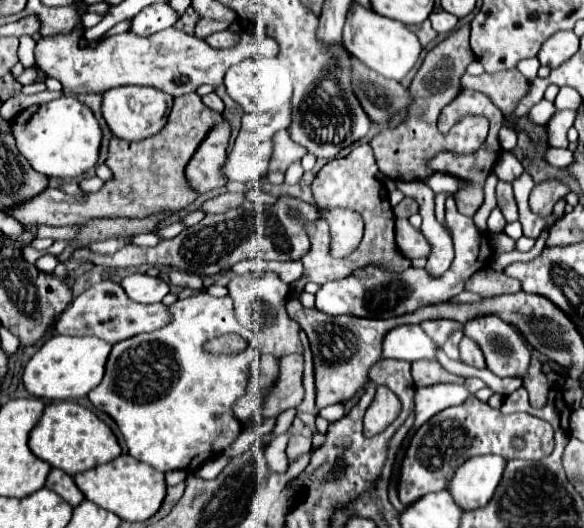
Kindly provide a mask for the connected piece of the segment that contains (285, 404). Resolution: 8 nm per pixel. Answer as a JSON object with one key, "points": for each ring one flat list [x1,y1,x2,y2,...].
{"points":[[287,355,279,359,281,375,275,389,269,393,263,409,253,417,251,423,259,423,265,417,277,417,289,407,297,407,303,397,303,355]]}

